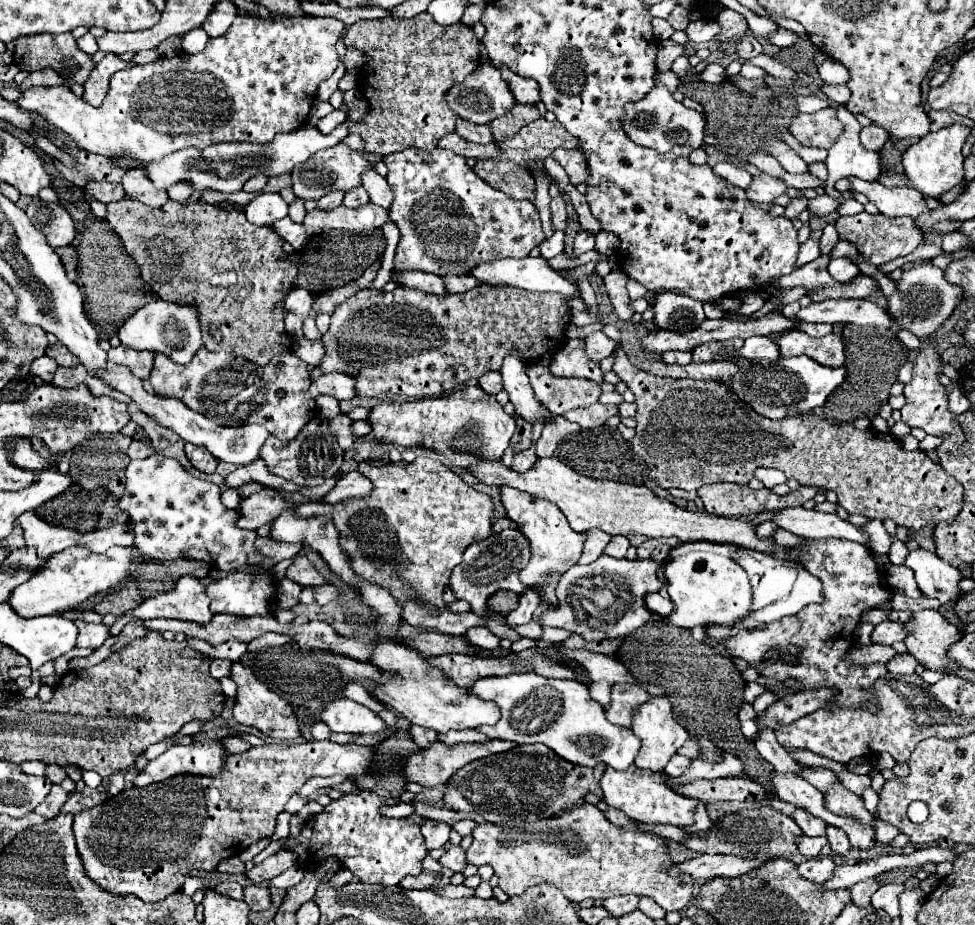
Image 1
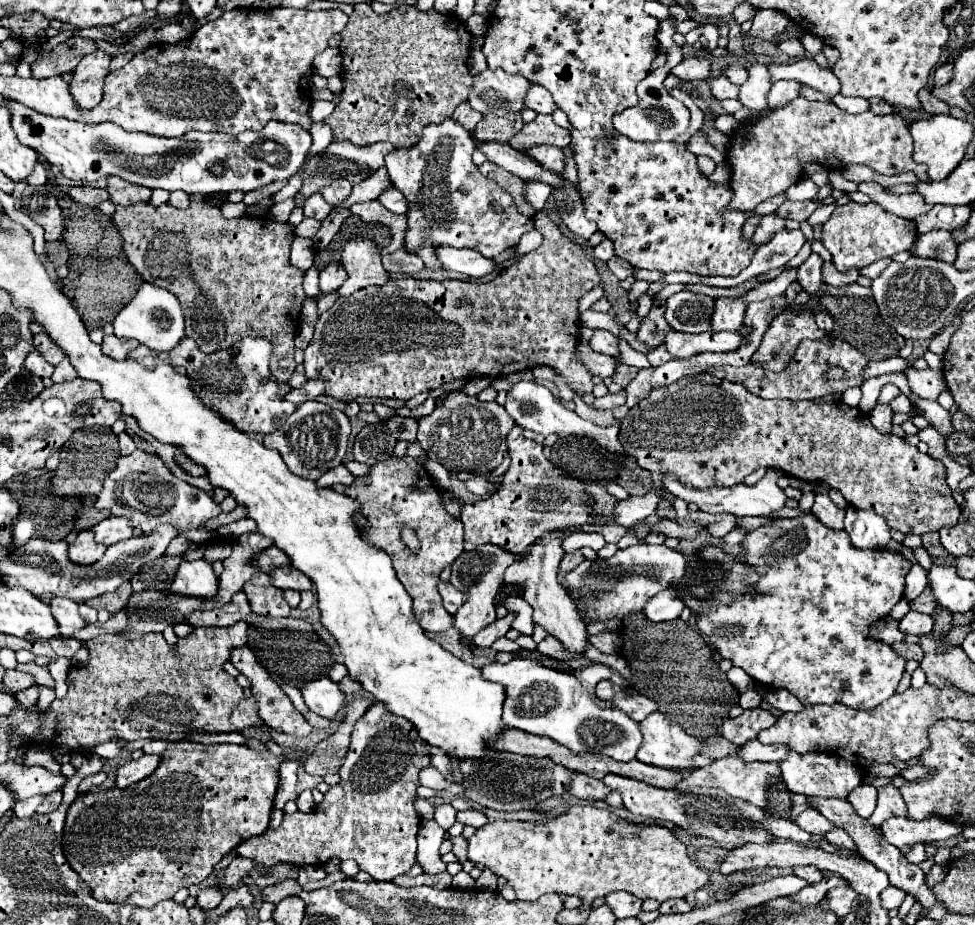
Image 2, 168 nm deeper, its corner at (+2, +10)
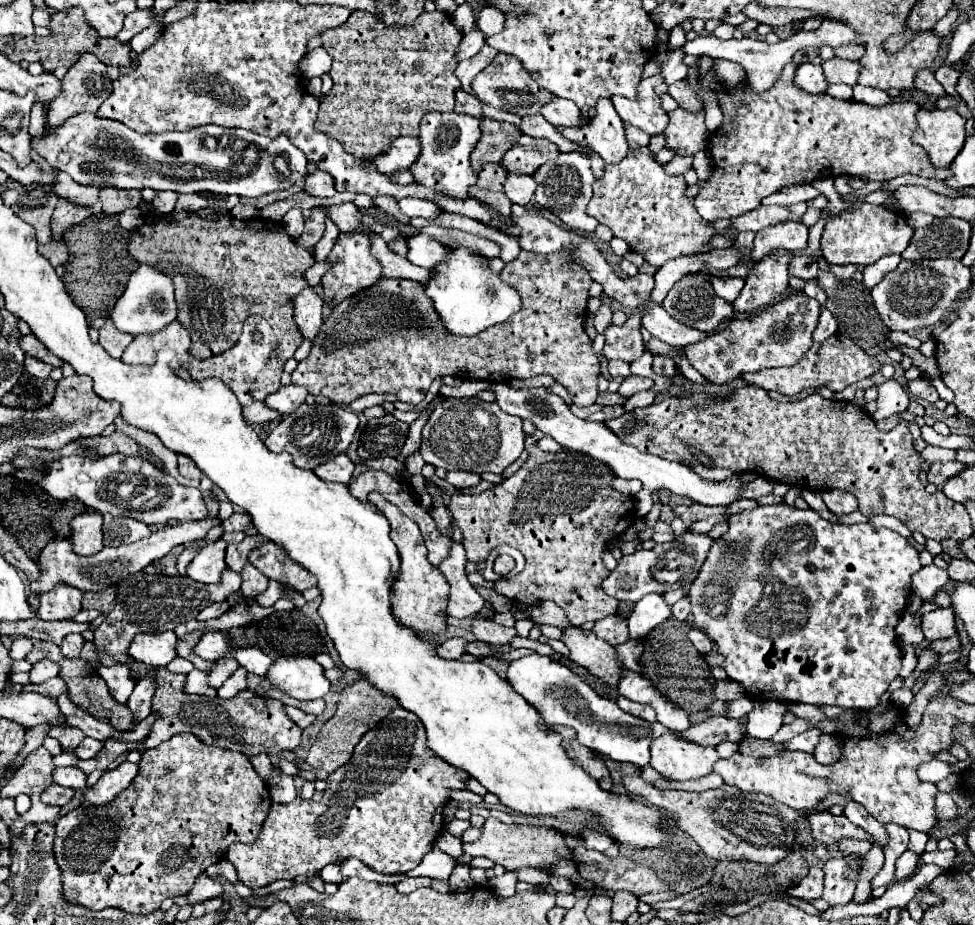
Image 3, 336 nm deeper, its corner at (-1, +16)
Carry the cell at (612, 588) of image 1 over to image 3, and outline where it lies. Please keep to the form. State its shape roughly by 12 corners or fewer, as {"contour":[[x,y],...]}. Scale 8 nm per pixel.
{"contour":[[677,540],[623,556],[603,580],[617,600],[637,602],[697,578],[713,540]]}

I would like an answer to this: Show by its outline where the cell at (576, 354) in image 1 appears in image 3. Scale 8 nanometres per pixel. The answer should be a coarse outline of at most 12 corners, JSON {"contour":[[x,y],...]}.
{"contour":[[609,360],[611,376],[627,378],[629,364],[623,360]]}

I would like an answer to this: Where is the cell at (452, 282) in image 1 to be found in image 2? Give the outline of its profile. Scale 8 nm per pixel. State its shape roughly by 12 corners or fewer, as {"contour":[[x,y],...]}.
{"contour":[[432,248],[416,252],[430,270],[444,270]]}

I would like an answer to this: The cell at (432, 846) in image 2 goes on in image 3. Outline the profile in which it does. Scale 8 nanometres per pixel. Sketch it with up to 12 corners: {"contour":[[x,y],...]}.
{"contour":[[437,846],[407,875],[447,880],[455,862]]}

